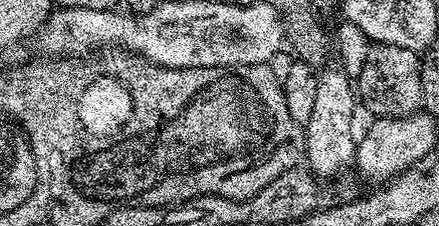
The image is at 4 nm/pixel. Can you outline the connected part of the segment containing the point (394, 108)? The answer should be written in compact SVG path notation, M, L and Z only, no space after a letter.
M372 43L368 46L366 64L362 75L355 78L358 101L377 117L408 117L411 113L421 112L423 106L422 79L420 78L421 54L406 47Z

